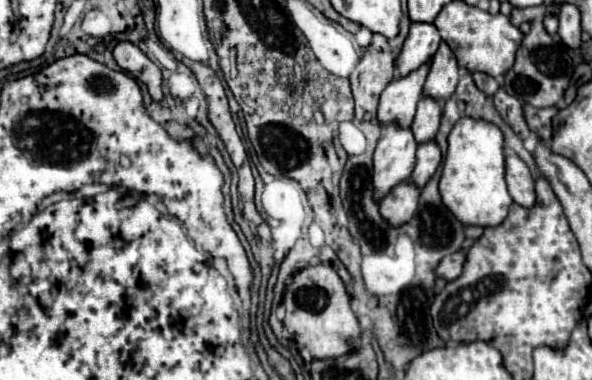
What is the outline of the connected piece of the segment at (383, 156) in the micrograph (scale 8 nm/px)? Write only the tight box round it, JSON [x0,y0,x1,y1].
[374,122,418,200]

